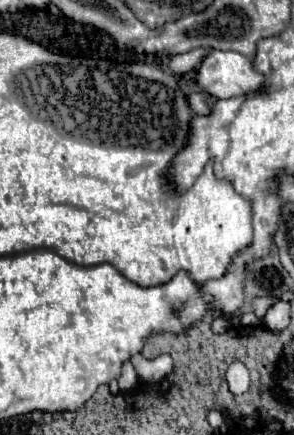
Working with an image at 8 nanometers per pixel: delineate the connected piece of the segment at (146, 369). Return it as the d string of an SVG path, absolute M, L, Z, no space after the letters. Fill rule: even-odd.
M141 354L133 356L133 366L139 364L139 376L143 382L157 382L171 370L171 358L161 356L157 360L145 360ZM137 356L137 358L135 358Z

